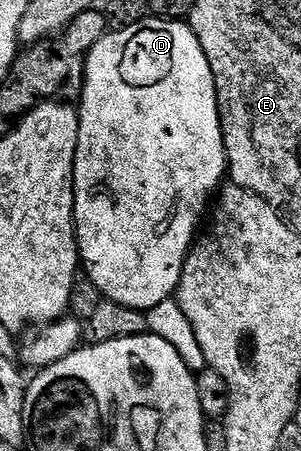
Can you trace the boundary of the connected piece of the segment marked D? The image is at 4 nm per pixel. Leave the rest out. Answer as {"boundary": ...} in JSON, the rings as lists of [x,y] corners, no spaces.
{"boundary":[[[149,16],[149,21],[140,21],[137,25],[128,25],[125,29],[109,31],[90,51],[86,71],[84,72],[84,91],[78,98],[80,126],[78,127],[78,151],[74,159],[74,191],[76,202],[76,242],[80,244],[80,259],[87,280],[98,287],[101,298],[141,311],[158,307],[158,303],[169,300],[180,286],[184,264],[192,250],[192,242],[198,236],[196,228],[200,225],[200,216],[207,214],[210,202],[217,196],[226,177],[228,156],[224,150],[222,127],[218,99],[214,87],[214,75],[210,63],[202,51],[202,43],[194,35],[191,24],[180,19],[161,19]]]}

